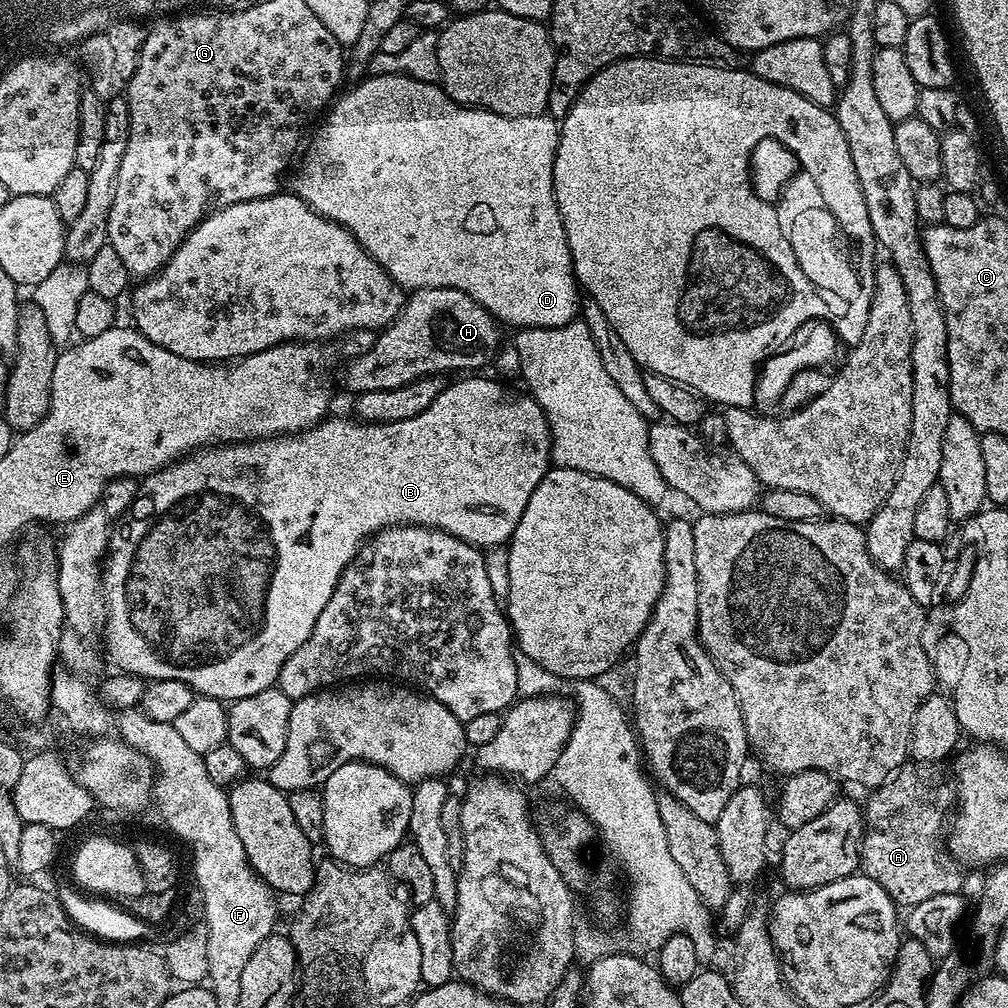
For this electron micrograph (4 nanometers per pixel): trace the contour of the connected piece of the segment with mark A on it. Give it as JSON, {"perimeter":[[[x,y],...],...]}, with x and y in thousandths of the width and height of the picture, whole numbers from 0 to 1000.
{"perimeter":[[[902,753],[878,778],[860,787],[861,799],[855,802],[857,830],[852,864],[867,871],[890,899],[917,899],[928,889],[944,891],[956,877],[957,862],[948,855],[937,858],[933,850],[935,826],[946,802],[946,782],[935,763],[933,758]]]}

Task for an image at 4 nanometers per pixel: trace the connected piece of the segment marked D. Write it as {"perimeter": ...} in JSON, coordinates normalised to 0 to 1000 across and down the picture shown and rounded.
{"perimeter":[[[392,72],[368,74],[362,74],[353,81],[358,83],[351,84],[346,91],[338,90],[324,108],[325,120],[314,129],[313,143],[306,147],[306,156],[294,179],[293,193],[304,199],[306,205],[311,206],[315,213],[324,214],[351,232],[354,240],[383,268],[383,272],[387,272],[389,279],[402,288],[458,288],[492,314],[497,322],[509,321],[512,327],[558,324],[570,318],[577,306],[576,291],[573,289],[571,272],[567,269],[567,253],[562,228],[558,224],[558,212],[554,212],[550,196],[550,157],[556,140],[556,123],[543,113],[506,117],[481,107],[465,107],[462,103],[450,101],[450,97],[443,95],[436,82],[419,81]]]}

